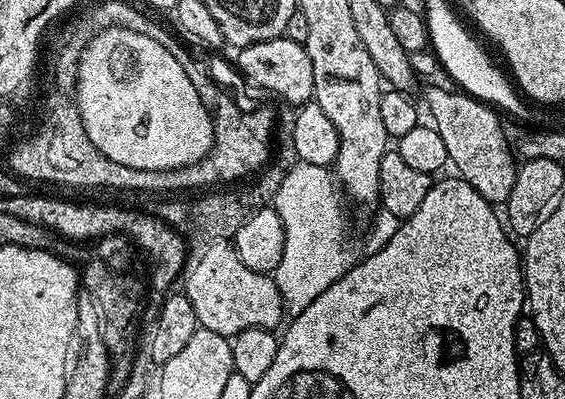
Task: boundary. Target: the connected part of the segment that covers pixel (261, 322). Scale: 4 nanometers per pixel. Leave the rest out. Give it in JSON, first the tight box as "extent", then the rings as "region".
{"extent":[184,243,283,338],"region":[[[233,243],[212,244],[199,256],[202,257],[195,264],[193,261],[185,273],[184,291],[188,302],[192,302],[192,307],[196,309],[196,318],[201,327],[233,338],[249,328],[274,330],[278,323],[283,323],[282,295],[273,275],[248,270],[248,266],[240,262]]]}

